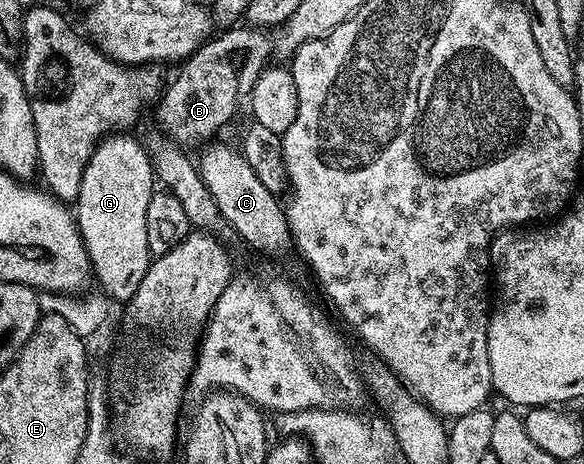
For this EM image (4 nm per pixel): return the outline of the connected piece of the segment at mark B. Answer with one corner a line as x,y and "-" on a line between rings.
229,26
226,27
224,30
218,31
221,32
214,35
212,38
205,41
204,44
201,44
197,47
195,51
190,56
186,56
183,63
180,65
181,73
178,74
177,77
174,78
173,81
168,84
167,87
160,93
159,99
156,101
157,104
157,120
159,123
160,131
166,133
170,139
176,142
177,145
180,146
190,146
189,144
197,144
196,146
202,145
204,142
209,142
214,139
213,136
216,134
217,131
220,130
221,127
224,126
225,123
228,122
229,119
232,118
233,115
237,112
237,103
241,100
241,87
252,85
253,81
257,79
258,76
261,75
262,72
265,71
267,67
267,63
269,61
269,55
272,57
275,52
275,44
274,41
271,39
271,36
268,31
262,30
260,27
252,27
252,26

